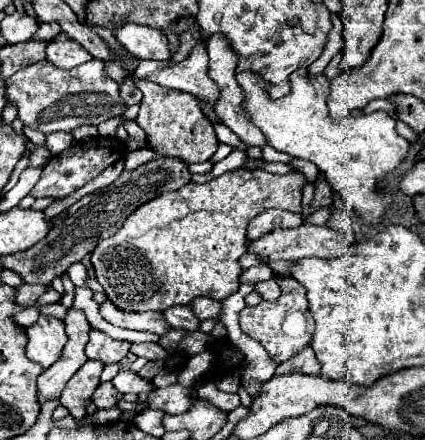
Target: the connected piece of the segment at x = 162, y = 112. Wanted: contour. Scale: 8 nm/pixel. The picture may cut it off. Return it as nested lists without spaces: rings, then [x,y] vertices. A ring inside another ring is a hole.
[[[126,76],[124,80],[132,80],[136,88],[144,94],[140,102],[140,112],[136,118],[136,124],[146,132],[148,144],[158,150],[160,156],[176,156],[187,164],[203,163],[210,160],[210,156],[218,148],[218,138],[212,128],[212,122],[204,116],[204,112],[198,108],[198,102],[194,96],[162,88],[148,80],[138,80],[134,76]]]

